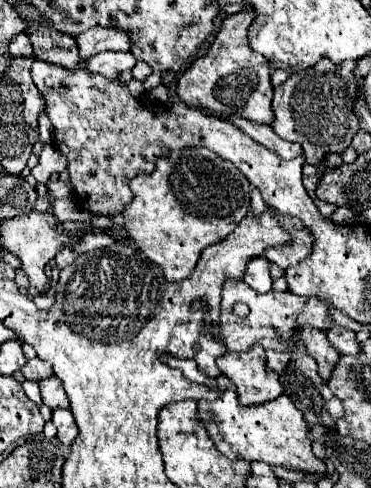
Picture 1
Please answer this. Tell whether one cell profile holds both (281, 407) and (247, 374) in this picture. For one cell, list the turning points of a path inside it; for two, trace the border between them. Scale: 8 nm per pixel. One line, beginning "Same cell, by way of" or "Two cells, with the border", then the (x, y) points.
Two cells, with the border (223, 375), (226, 375), (232, 381), (232, 384), (236, 386), (239, 401), (243, 405), (258, 405), (275, 400), (283, 393)

